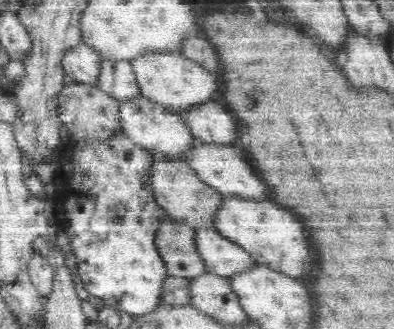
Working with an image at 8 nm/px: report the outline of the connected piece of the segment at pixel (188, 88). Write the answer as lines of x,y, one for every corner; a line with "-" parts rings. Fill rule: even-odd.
154,52
130,60
143,97
164,106
172,114
187,114
196,106
213,102
218,95
218,79
182,53

